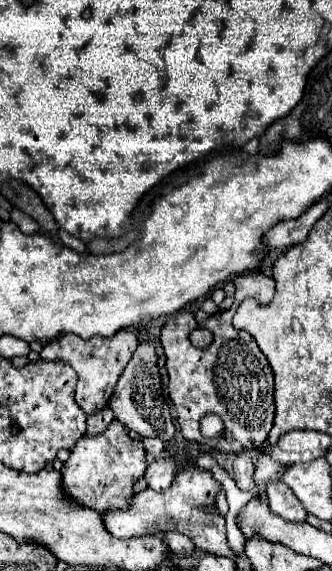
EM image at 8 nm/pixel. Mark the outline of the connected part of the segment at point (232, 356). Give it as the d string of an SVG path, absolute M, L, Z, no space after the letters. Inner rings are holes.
M232 305L232 309L218 311L202 323L202 327L214 333L214 343L206 349L196 349L188 339L190 331L194 331L192 313L170 317L160 331L166 355L168 395L176 407L180 433L188 441L204 443L222 453L258 449L274 425L274 375L254 337L232 327L236 309L238 305ZM206 413L216 413L224 419L224 433L218 439L206 439L200 433L200 419Z

